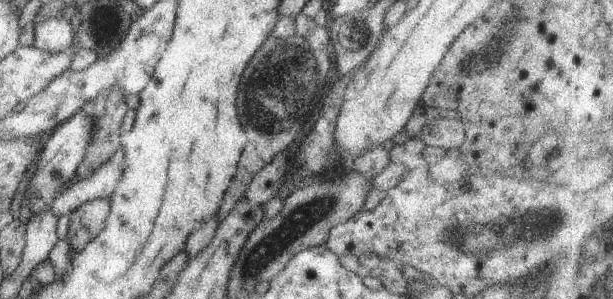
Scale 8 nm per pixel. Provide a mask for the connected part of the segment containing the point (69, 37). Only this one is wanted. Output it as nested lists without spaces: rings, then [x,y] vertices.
[[[48,17],[32,24],[35,34],[34,47],[48,52],[62,52],[75,40],[75,28],[62,17]]]

